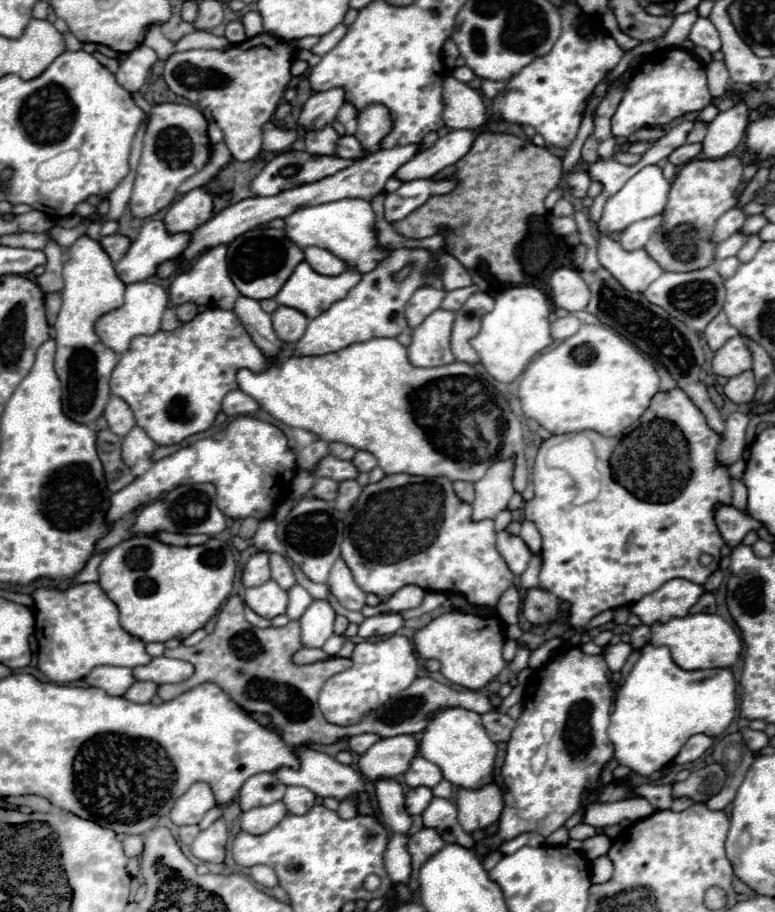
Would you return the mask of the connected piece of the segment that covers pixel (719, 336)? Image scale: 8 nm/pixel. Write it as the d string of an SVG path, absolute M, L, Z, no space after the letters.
M719 313L703 331L705 335L705 341L709 345L711 351L717 351L721 345L725 345L725 341L729 341L731 337L737 337L737 329L733 329L729 323L727 323L727 317L725 313Z

